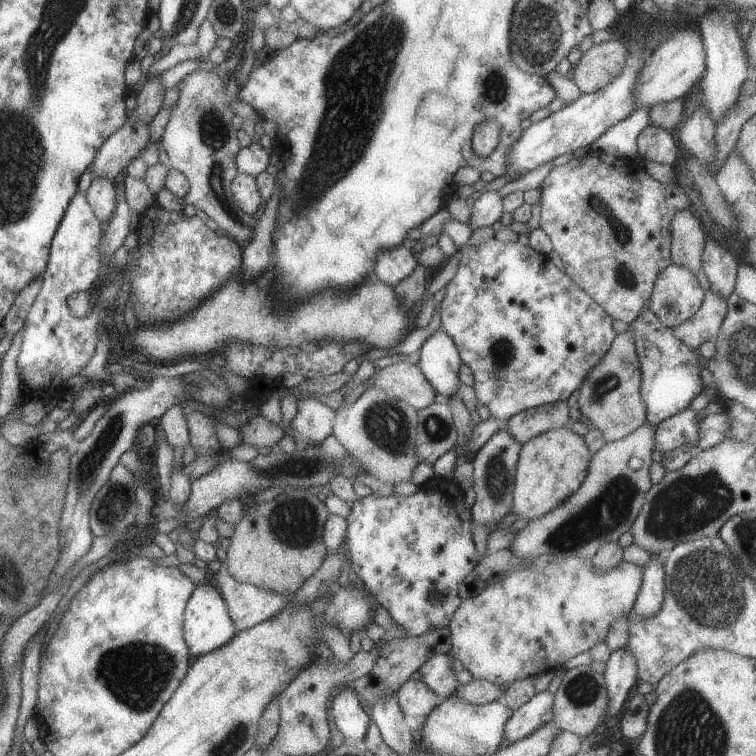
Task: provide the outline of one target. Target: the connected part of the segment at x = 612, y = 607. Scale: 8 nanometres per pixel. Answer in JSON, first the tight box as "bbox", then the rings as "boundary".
{"bbox":[448,556,643,685],"boundary":[[[540,556],[534,559],[524,560],[524,566],[519,570],[508,574],[501,582],[491,585],[486,588],[481,594],[474,596],[472,599],[462,600],[460,607],[456,610],[452,621],[448,627],[451,633],[451,653],[454,658],[462,662],[463,666],[471,673],[473,679],[486,680],[497,685],[514,683],[515,681],[534,677],[535,675],[552,671],[555,672],[564,666],[566,662],[575,656],[584,652],[589,652],[592,646],[600,643],[607,638],[610,624],[618,618],[629,617],[634,609],[640,588],[642,587],[643,568],[636,566],[636,564],[620,562],[618,567],[607,572],[596,573],[593,570],[593,565],[590,559],[580,559],[571,557],[566,559],[550,558],[547,556]]]}

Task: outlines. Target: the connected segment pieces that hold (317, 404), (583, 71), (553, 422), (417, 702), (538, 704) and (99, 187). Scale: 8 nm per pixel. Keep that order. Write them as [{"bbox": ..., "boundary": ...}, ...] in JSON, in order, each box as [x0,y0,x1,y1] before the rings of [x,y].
[{"bbox":[292,397,335,449],"boundary":[[[304,397],[297,403],[297,414],[292,420],[293,438],[298,449],[311,443],[320,444],[333,435],[335,411],[317,398]]]},{"bbox":[569,40,628,94],"boundary":[[[618,40],[594,45],[569,75],[583,94],[599,92],[624,71],[628,54],[626,44]]]},{"bbox":[506,401,572,445],"boundary":[[[559,401],[531,407],[512,416],[506,430],[520,445],[524,445],[540,434],[553,429],[570,428],[572,424],[568,402]]]},{"bbox":[397,678,443,717],"boundary":[[[413,678],[397,691],[397,696],[402,713],[407,716],[428,717],[443,702],[422,680]]]},{"bbox":[504,691,554,742],"boundary":[[[550,691],[537,693],[526,704],[513,712],[512,717],[504,726],[504,739],[516,742],[530,736],[534,730],[542,728],[544,724],[553,722],[552,704],[554,694]]]},{"bbox":[85,177,118,223],"boundary":[[[103,177],[94,179],[85,196],[100,223],[110,221],[117,208],[118,198],[115,184],[115,181]]]}]

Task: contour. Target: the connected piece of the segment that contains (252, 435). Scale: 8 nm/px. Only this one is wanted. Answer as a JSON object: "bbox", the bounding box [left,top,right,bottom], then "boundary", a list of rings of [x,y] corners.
{"bbox":[239,413,285,450],"boundary":[[[261,413],[254,415],[246,424],[240,426],[239,432],[241,443],[267,450],[285,436],[282,427],[269,422]]]}

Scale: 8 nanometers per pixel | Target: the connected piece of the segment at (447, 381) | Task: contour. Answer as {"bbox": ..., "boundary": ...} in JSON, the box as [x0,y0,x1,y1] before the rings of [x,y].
{"bbox":[418,327,463,397],"boundary":[[[441,327],[427,339],[420,353],[418,365],[437,395],[454,397],[462,384],[459,375],[463,363],[453,338]]]}

